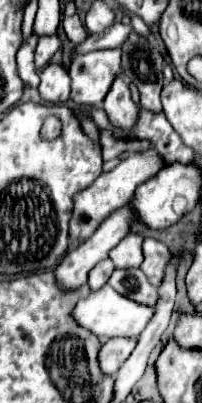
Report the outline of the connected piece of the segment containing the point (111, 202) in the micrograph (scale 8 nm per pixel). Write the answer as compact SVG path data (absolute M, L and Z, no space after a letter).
M135 152L129 158L121 160L113 170L103 172L89 188L81 190L75 196L75 208L73 208L73 216L69 222L69 236L71 240L87 240L95 228L117 208L129 204L129 200L135 196L135 190L145 184L153 174L157 174L157 170L161 170L165 166L165 158L159 152Z

